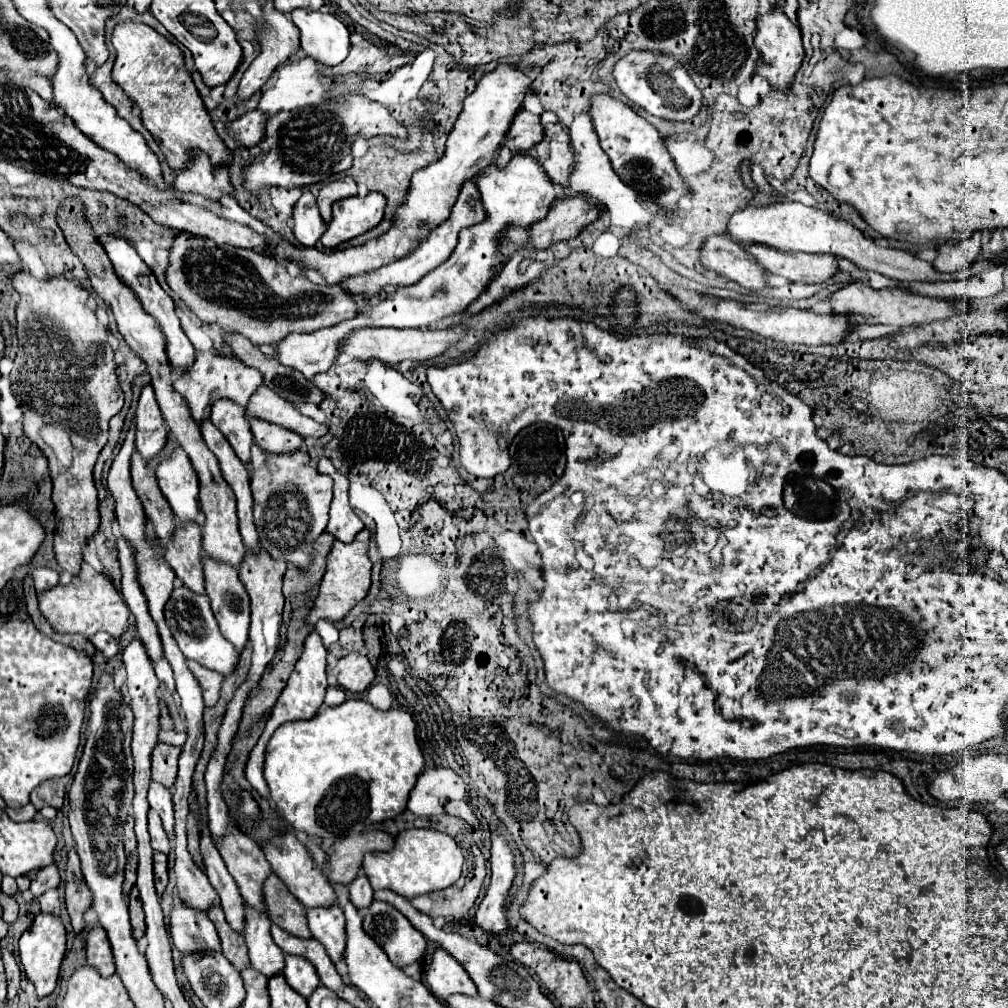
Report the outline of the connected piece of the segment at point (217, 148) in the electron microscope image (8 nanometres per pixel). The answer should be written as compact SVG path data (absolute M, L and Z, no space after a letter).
M138 22L116 24L112 44L116 48L112 80L126 92L126 96L130 96L134 106L140 108L142 124L158 140L158 146L170 168L184 168L190 148L204 150L214 166L222 166L230 158L230 152L212 126L212 120L190 78L190 72L184 68L182 52L178 46L168 42L152 26Z

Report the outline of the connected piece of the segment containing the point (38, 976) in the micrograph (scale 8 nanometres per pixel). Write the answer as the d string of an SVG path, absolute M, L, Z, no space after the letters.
M44 912L36 914L32 926L20 936L18 946L20 946L20 962L26 970L28 980L34 982L36 994L40 998L52 994L54 988L56 988L56 982L58 982L60 964L62 964L62 958L64 958L64 952L66 952L66 930L64 930L60 916L44 914Z

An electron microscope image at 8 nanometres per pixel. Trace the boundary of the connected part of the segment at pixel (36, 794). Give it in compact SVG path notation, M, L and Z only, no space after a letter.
M50 778L50 780L42 782L38 788L34 788L34 792L30 794L30 804L34 804L36 810L40 810L44 806L62 808L64 796L66 796L64 780L62 778Z

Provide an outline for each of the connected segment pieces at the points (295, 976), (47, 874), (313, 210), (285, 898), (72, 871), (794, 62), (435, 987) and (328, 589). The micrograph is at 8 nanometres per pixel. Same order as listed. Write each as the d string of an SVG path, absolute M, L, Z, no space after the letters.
M284 956L286 966L284 966L284 978L286 982L304 998L308 998L314 988L320 984L318 974L314 972L314 966L308 960L302 960L298 956Z
M52 864L52 866L46 866L46 868L40 868L36 880L30 884L30 892L34 898L42 896L46 890L50 888L56 888L60 884L60 874L58 874L58 868Z
M304 190L294 206L294 236L302 246L316 246L326 230L326 224L318 212L316 198L310 190Z
M270 874L262 888L264 888L264 902L266 902L270 922L294 936L310 938L306 910L298 902L298 898L292 896L290 890L282 884L282 880L278 880L278 876Z
M74 848L68 850L68 862L66 862L66 910L72 918L74 932L80 934L84 930L82 914L90 908L92 894L86 888L86 882L80 872L80 858Z
M778 2L776 6L772 6L770 12L766 14L758 14L758 32L754 36L756 48L760 50L760 60L758 60L758 74L764 76L774 88L784 90L792 80L794 74L798 72L802 58L804 58L804 48L802 48L802 38L800 38L800 30L794 22L788 20L788 16L784 14L784 4Z
M442 948L434 950L432 962L426 970L426 982L432 990L432 994L440 1000L446 1000L450 994L466 994L476 996L476 986L468 972Z
M366 528L358 532L350 544L344 544L338 540L334 542L328 554L326 574L322 578L318 598L314 602L314 608L310 610L310 616L306 618L310 626L314 626L318 620L340 622L360 600L364 600L364 596L370 590L370 570L372 570L372 562L368 558L368 544L370 544L370 532Z

